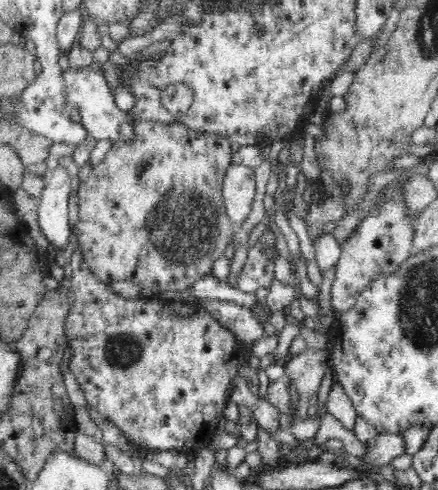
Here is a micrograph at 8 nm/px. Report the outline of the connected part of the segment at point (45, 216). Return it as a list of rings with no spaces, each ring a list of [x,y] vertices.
[[[58,164],[40,195],[38,223],[48,243],[56,247],[56,251],[64,251],[71,234],[68,209],[71,195],[70,180],[68,169]]]

